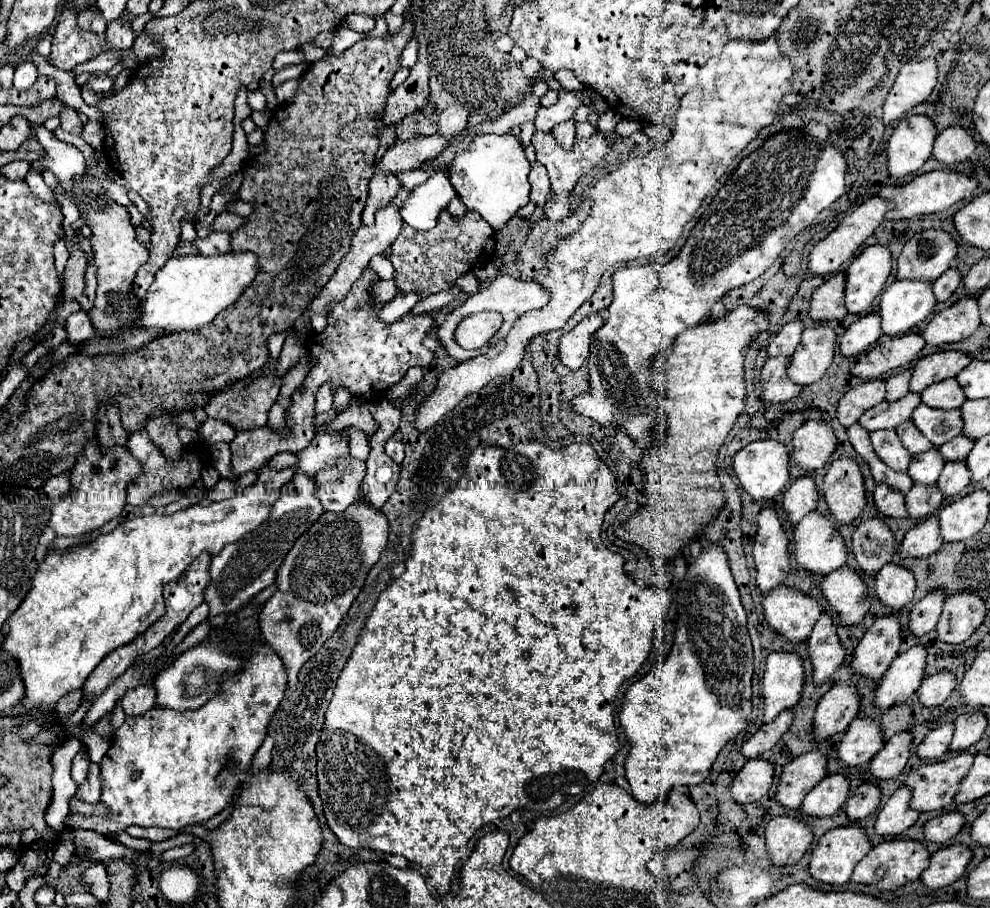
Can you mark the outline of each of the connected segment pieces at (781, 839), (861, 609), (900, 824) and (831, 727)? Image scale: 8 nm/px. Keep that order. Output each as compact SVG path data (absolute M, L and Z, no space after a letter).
M780 815L766 825L766 847L772 863L792 865L802 859L814 839L812 829L794 817Z
M842 565L824 577L822 591L844 625L860 623L870 609L868 587L862 577L848 565Z
M902 785L896 789L896 793L886 801L886 805L880 809L878 819L876 819L876 833L882 837L894 837L912 827L920 813L910 809L908 799L912 799L912 789L908 785Z
M834 683L832 689L820 699L814 715L814 737L824 741L830 735L842 733L848 729L852 719L860 711L860 693L856 685Z

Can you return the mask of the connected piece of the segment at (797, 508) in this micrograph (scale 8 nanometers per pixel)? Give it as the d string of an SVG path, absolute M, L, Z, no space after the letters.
M812 475L798 477L794 483L790 483L788 491L784 493L786 519L790 519L792 525L796 525L796 521L800 521L804 513L816 509L816 501L818 501L818 487Z

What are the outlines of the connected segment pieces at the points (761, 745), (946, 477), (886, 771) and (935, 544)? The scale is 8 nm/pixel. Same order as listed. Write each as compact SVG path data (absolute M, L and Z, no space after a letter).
M786 709L784 713L780 713L774 721L770 723L764 723L760 727L758 733L754 733L744 745L742 745L742 755L748 757L748 759L756 759L760 757L764 751L768 751L770 747L774 747L780 737L788 731L788 727L792 725L792 719L794 719L794 713L792 709Z
M948 461L938 479L938 487L948 499L962 493L970 485L970 481L972 481L972 475L968 473L968 467L964 465L964 461Z
M900 731L896 735L892 735L886 741L884 749L870 761L870 771L878 779L892 779L892 777L900 775L910 757L912 739L914 737L910 731Z
M930 515L922 523L908 529L900 545L900 555L902 557L928 557L936 553L942 543L944 541L940 537L940 517Z

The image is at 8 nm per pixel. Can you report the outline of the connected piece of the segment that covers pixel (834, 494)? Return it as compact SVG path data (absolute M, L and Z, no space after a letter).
M838 457L828 467L822 489L830 513L840 523L852 523L866 507L866 487L860 465L850 457Z

